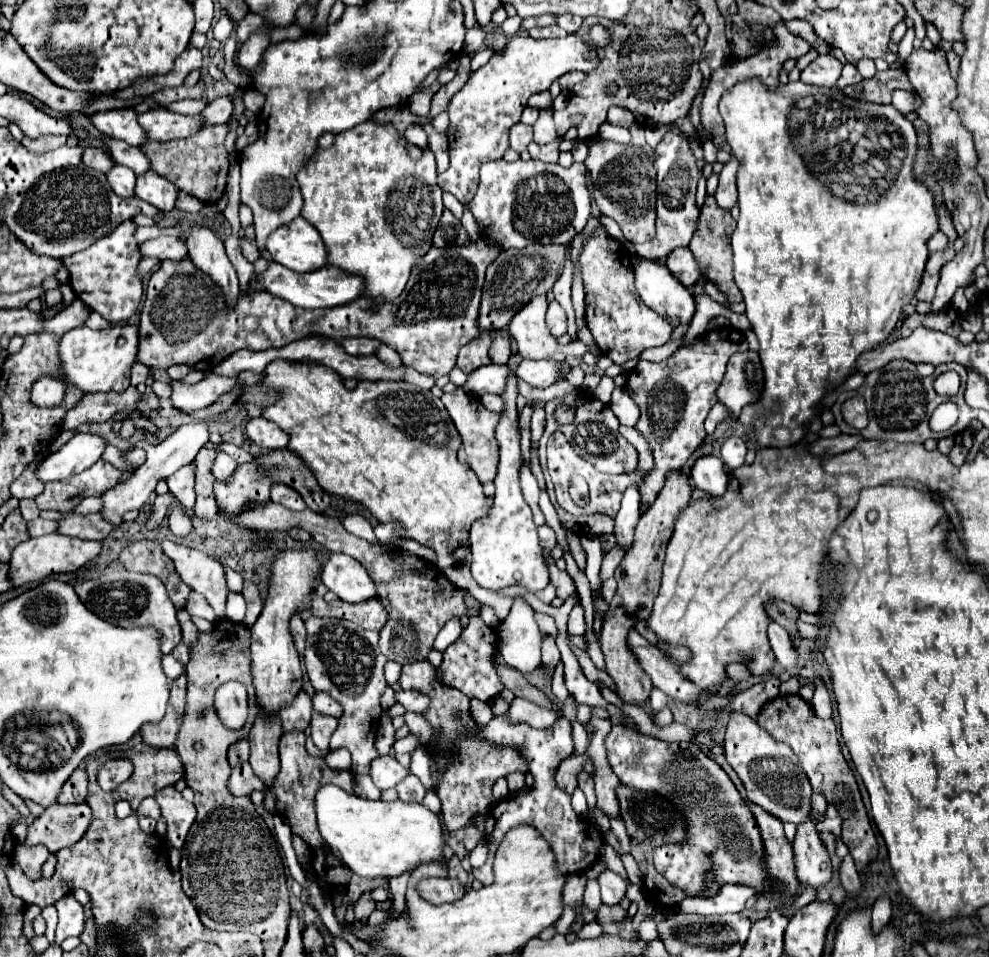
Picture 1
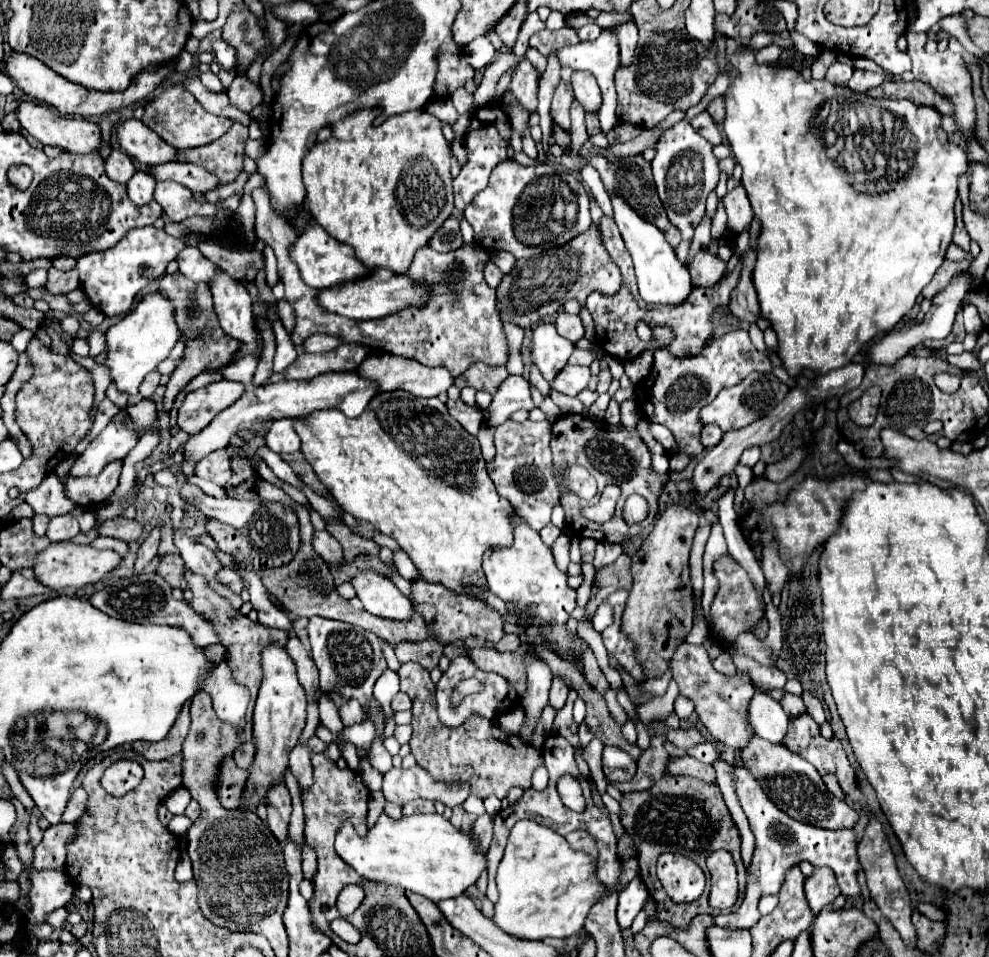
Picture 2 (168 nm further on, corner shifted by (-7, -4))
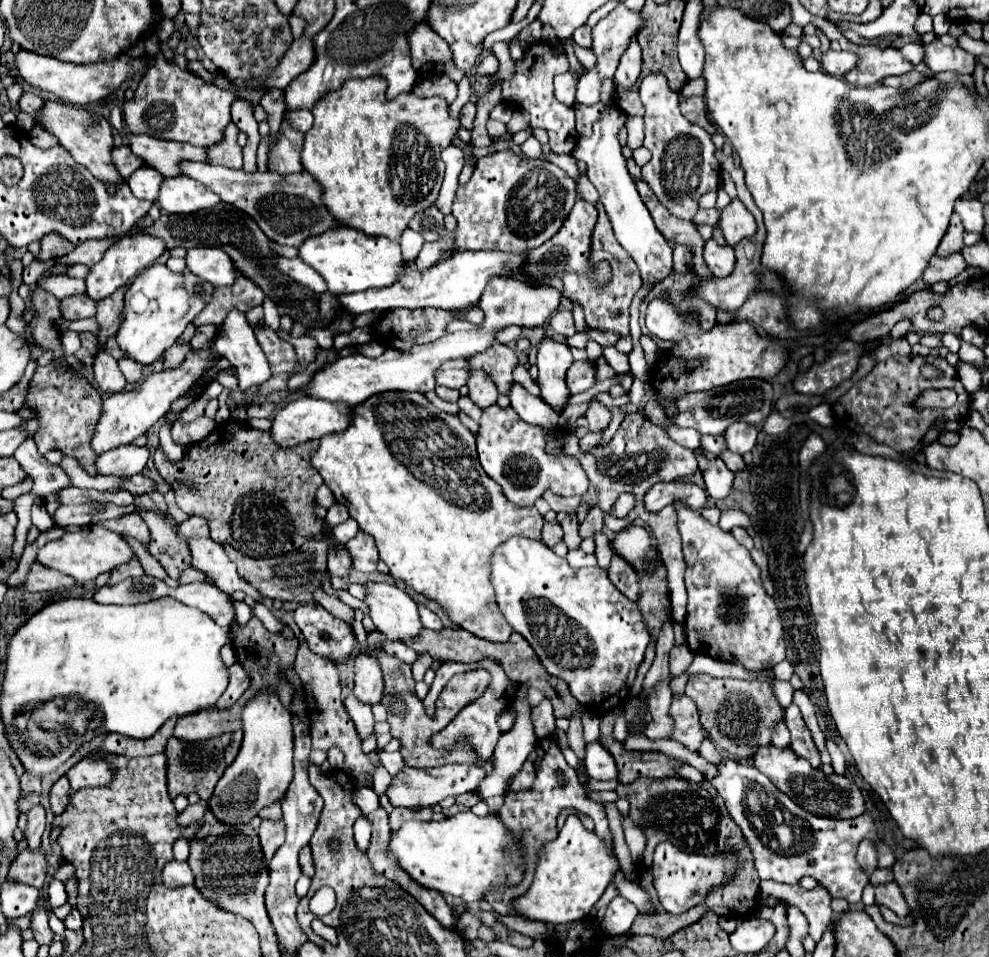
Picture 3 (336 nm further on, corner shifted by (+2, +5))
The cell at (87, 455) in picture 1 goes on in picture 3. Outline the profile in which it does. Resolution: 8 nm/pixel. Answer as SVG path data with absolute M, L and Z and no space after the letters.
M214 339L210 341L210 347L206 349L192 349L184 363L174 367L174 369L162 369L158 373L150 373L146 379L142 379L134 389L130 391L120 391L110 395L104 401L104 413L96 425L96 433L92 439L92 447L96 453L104 453L108 449L128 445L132 443L138 435L146 433L160 417L164 417L170 411L170 405L184 397L190 387L208 371L214 369L216 363L220 361L220 355L214 351Z

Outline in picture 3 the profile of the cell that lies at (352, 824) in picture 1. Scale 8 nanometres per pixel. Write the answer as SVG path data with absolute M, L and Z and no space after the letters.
M470 809L460 811L454 817L448 817L444 821L406 821L400 831L392 833L390 837L390 851L400 861L402 869L420 885L428 889L436 889L440 893L448 893L454 897L460 897L466 905L466 909L480 921L480 901L484 901L484 895L490 887L512 887L518 885L524 877L524 855L522 849L516 845L514 835L504 827L498 815L484 815L476 817Z

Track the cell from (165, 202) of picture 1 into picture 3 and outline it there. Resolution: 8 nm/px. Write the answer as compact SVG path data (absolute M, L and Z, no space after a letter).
M186 175L164 179L158 195L158 205L166 213L174 213L174 215L210 209L218 203L220 203L220 197L216 197L212 189Z

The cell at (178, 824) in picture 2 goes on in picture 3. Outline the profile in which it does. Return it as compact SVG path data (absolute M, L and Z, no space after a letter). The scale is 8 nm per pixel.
M198 801L196 805L190 805L184 813L180 813L178 821L180 821L180 825L184 825L184 823L188 825L188 823L192 823L196 819L202 819L206 811L208 811L208 801Z

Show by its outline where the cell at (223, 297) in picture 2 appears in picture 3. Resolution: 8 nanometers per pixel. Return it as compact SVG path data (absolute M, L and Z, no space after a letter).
M240 311L228 313L224 325L218 331L214 349L232 363L242 391L252 385L262 385L272 377L268 359L254 337L254 329Z

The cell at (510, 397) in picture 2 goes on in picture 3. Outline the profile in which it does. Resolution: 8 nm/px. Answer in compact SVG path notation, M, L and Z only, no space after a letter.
M512 385L510 389L512 409L530 425L540 425L544 429L554 429L558 425L558 413L546 405L540 397L530 395L522 385Z

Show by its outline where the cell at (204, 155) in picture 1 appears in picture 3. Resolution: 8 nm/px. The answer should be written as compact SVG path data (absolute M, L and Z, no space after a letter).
M230 123L226 127L226 137L220 145L214 145L208 151L208 161L212 165L224 165L224 167L232 167L232 169L242 169L242 149L236 143L236 135L238 135L238 127L234 123Z

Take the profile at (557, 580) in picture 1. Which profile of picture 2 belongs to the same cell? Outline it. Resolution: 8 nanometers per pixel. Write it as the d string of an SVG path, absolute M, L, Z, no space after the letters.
M561 534L555 540L555 546L551 550L553 550L553 556L555 556L557 568L561 572L567 572L567 566L569 566L569 536L567 534Z

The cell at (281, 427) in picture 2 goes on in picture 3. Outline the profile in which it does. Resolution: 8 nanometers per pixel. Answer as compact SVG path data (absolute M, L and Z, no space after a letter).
M300 397L298 401L288 403L286 407L282 407L276 417L274 417L274 425L272 425L272 437L278 445L282 447L294 447L300 445L304 441L310 439L320 439L328 433L338 433L344 431L348 427L348 423L352 423L352 405L336 405L332 401L320 401L314 397Z

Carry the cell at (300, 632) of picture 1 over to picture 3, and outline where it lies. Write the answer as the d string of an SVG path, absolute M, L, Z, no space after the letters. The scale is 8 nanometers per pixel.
M192 537L192 541L188 541L188 549L192 555L192 567L208 575L222 591L244 591L256 601L262 599L252 585L240 579L240 575L236 573L236 565L232 565L220 543L214 543L210 537Z

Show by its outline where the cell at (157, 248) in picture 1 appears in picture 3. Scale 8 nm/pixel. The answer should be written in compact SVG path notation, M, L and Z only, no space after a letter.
M212 247L190 249L186 257L186 265L192 273L204 277L214 287L234 285L236 281L234 263L228 257L228 253L224 253L222 249L212 249Z

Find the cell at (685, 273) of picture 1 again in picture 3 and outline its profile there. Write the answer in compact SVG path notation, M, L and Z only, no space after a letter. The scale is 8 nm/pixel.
M714 239L706 241L704 259L716 277L728 277L736 265L734 249L728 245L718 245Z

